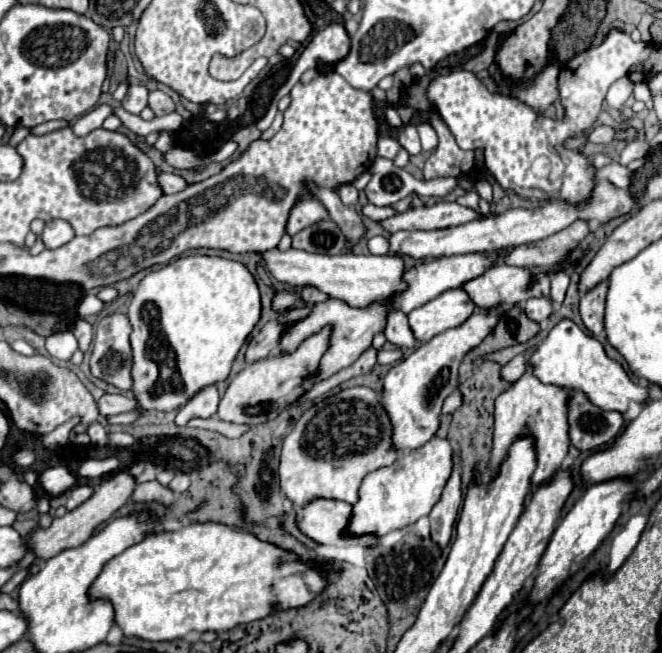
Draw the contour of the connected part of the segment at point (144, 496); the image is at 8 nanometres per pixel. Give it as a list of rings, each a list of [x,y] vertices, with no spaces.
[[[157,481],[149,483],[139,483],[131,495],[131,503],[161,503],[161,505],[171,505],[173,503],[173,491],[159,485]]]

